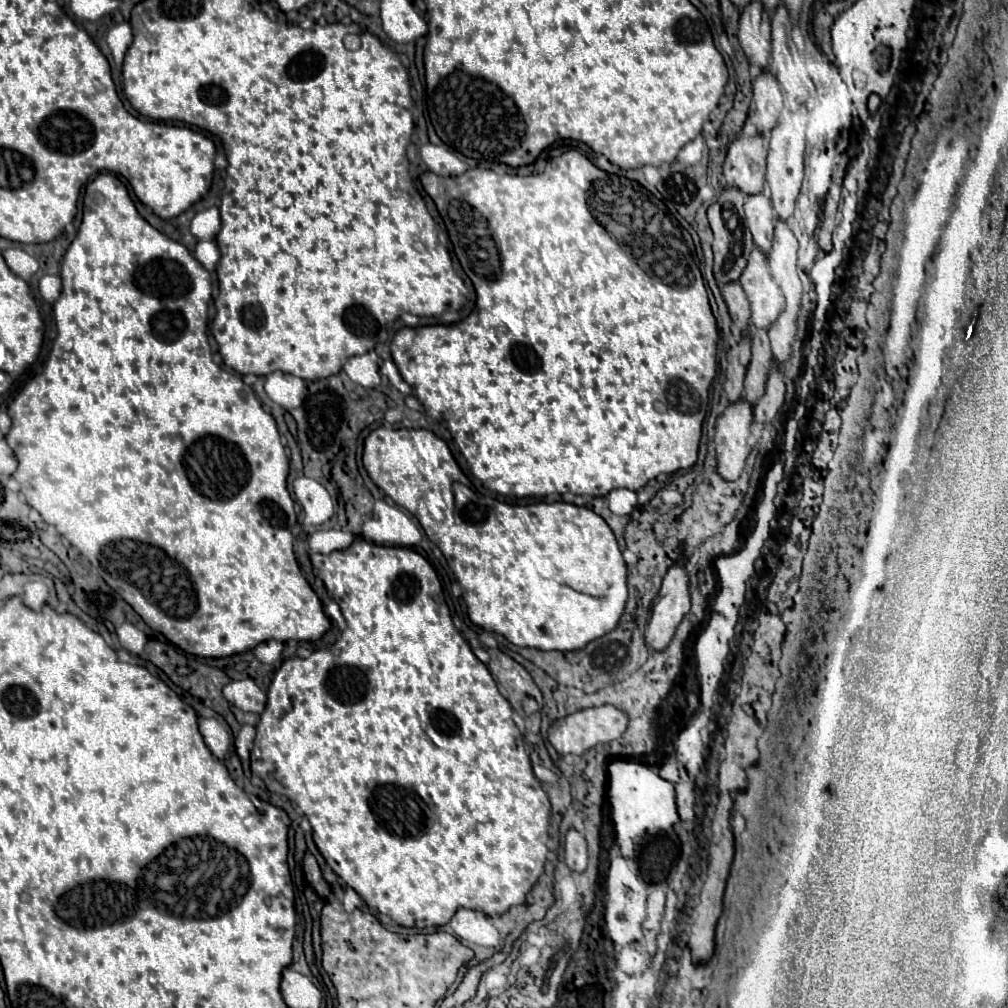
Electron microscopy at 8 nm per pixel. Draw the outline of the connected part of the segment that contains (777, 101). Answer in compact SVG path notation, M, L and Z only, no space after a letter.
M771 72L759 74L753 84L753 102L749 108L749 118L757 128L757 134L767 136L777 124L783 108L783 94L779 90L779 82Z

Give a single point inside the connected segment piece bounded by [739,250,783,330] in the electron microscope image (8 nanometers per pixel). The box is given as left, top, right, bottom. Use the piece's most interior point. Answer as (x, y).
(766, 301)

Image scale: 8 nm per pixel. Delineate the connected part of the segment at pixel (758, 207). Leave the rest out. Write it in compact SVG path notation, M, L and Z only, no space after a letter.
M755 194L755 198L747 198L745 214L747 214L747 226L753 234L755 246L765 256L769 256L771 242L773 242L775 212L771 210L771 200L767 198L767 194Z

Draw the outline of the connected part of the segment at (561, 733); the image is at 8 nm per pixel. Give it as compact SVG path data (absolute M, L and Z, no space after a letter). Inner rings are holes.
M599 706L599 708L579 710L575 714L561 718L561 720L555 720L549 726L547 740L559 752L559 756L567 756L567 754L583 756L597 744L607 744L611 740L621 738L625 728L627 728L627 716L621 710L615 710L615 706Z

